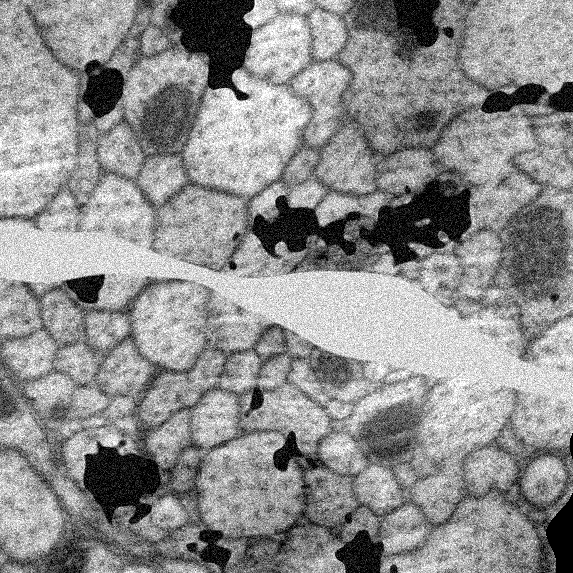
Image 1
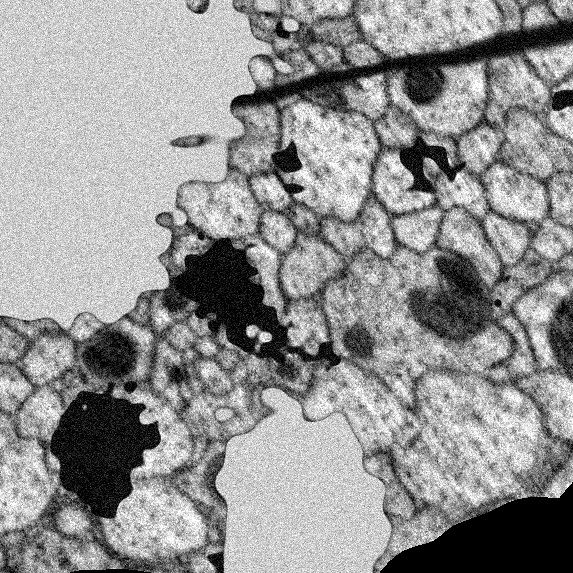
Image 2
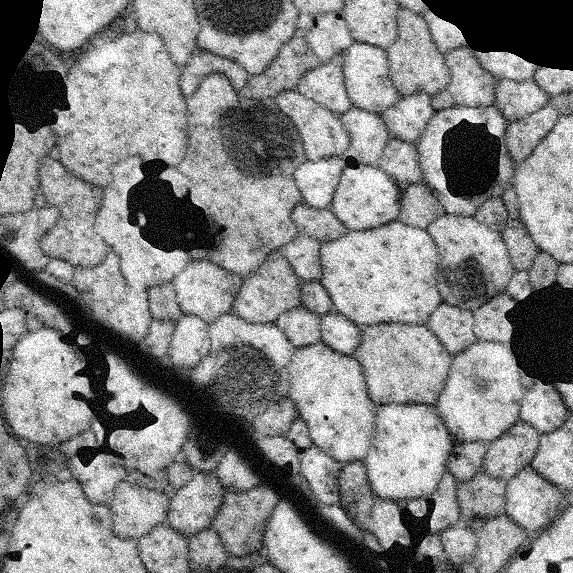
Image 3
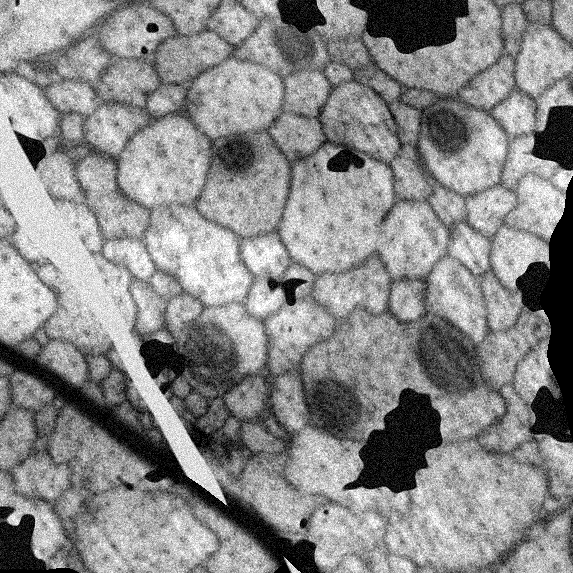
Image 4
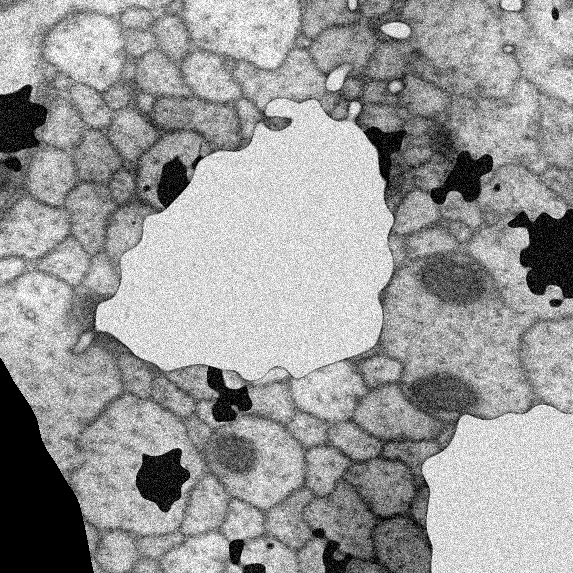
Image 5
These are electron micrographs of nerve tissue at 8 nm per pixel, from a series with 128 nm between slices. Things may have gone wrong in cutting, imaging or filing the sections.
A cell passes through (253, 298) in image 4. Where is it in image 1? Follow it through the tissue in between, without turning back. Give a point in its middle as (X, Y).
(302, 199)

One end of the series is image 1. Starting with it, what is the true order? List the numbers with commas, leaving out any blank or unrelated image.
1, 2, 3, 4, 5

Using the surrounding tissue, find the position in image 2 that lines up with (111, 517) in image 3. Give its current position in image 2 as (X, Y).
(29, 442)

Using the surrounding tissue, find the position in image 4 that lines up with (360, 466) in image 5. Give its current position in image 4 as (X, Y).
(494, 244)

